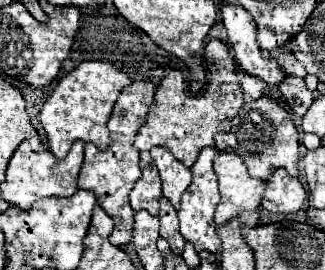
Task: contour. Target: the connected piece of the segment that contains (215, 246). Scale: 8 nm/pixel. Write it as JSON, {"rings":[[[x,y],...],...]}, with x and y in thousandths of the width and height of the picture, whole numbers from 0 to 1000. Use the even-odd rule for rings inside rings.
{"rings":[[[625,548],[606,600],[594,607],[588,637],[594,637],[594,674],[582,681],[582,696],[563,711],[557,726],[557,770],[551,770],[551,822],[557,822],[557,867],[569,874],[569,889],[582,889],[606,933],[637,926],[637,933],[674,933],[680,926],[680,889],[668,874],[668,837],[655,815],[662,793],[662,763],[674,748],[674,704],[668,704],[668,652],[655,637],[655,593],[668,585],[668,548]]]}

